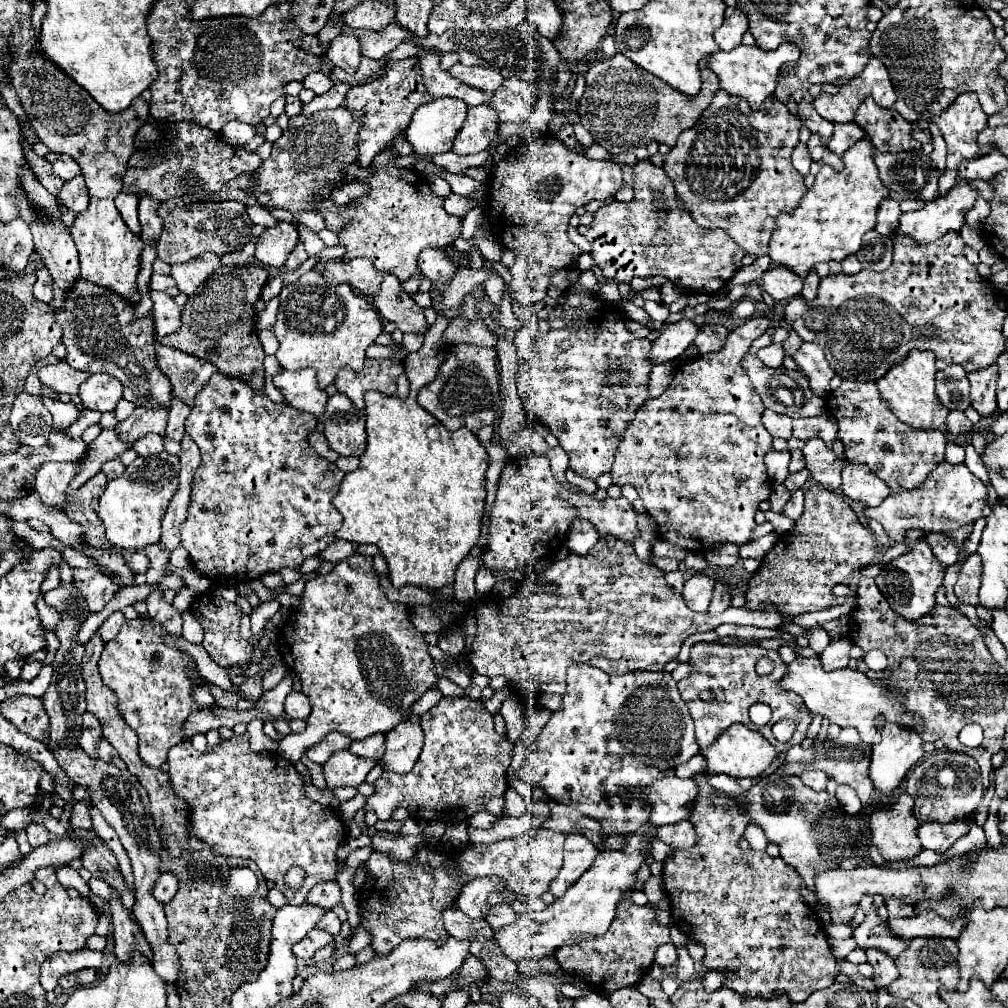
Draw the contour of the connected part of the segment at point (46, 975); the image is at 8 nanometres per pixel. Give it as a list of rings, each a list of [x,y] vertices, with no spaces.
[[[77,950],[77,952],[57,952],[41,966],[41,986],[45,990],[53,990],[61,976],[83,970],[83,968],[99,968],[103,960],[101,952],[93,950]]]

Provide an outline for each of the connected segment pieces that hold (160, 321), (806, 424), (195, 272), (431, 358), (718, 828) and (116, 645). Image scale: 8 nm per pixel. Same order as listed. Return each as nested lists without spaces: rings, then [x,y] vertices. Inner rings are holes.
[[[151,292],[153,316],[155,316],[155,336],[161,340],[167,334],[173,334],[181,326],[181,308],[165,292]]]
[[[821,414],[815,418],[797,418],[793,420],[793,436],[799,440],[819,438],[825,440],[827,448],[833,448],[837,440],[837,420],[829,414]]]
[[[205,252],[205,256],[197,256],[197,260],[189,260],[189,264],[173,264],[171,276],[181,292],[193,294],[199,284],[203,284],[219,266],[219,256],[213,252]]]
[[[443,316],[427,330],[425,344],[421,350],[407,354],[405,368],[407,378],[411,382],[411,394],[407,400],[397,396],[385,396],[379,392],[365,394],[365,412],[367,412],[367,450],[361,456],[359,468],[355,472],[345,474],[339,494],[333,500],[333,506],[343,516],[343,526],[337,530],[339,540],[347,540],[353,544],[375,544],[383,558],[387,560],[389,580],[395,588],[405,584],[437,590],[455,582],[455,570],[459,562],[469,554],[469,550],[479,540],[481,530],[481,514],[485,506],[485,470],[489,464],[489,456],[479,442],[479,438],[467,428],[459,428],[457,432],[449,432],[439,424],[429,412],[421,410],[417,404],[417,386],[425,386],[433,382],[439,366],[443,364],[443,346],[441,334],[447,328]],[[435,426],[435,442],[429,438],[429,428]]]
[[[703,772],[695,774],[697,780],[697,804],[689,814],[689,822],[697,832],[697,844],[685,850],[671,850],[671,856],[663,862],[663,888],[669,890],[673,924],[695,944],[705,948],[705,958],[701,964],[707,970],[737,972],[725,974],[723,988],[733,988],[735,992],[747,996],[773,998],[787,994],[791,1002],[805,1002],[815,990],[829,988],[839,974],[835,956],[829,950],[827,936],[821,930],[817,912],[809,908],[799,890],[803,886],[797,870],[781,856],[773,858],[767,852],[739,850],[737,842],[745,832],[745,826],[751,822],[747,814],[741,814],[739,802],[733,796],[717,792],[705,778]]]
[[[135,618],[121,626],[115,640],[107,642],[99,660],[99,674],[103,682],[117,694],[119,710],[125,722],[139,736],[139,756],[147,766],[159,768],[167,760],[171,746],[189,740],[185,736],[183,724],[187,716],[195,710],[217,710],[217,704],[199,706],[193,700],[191,690],[197,686],[195,676],[189,676],[189,668],[195,660],[165,642],[165,632],[161,624],[153,624],[147,618]]]

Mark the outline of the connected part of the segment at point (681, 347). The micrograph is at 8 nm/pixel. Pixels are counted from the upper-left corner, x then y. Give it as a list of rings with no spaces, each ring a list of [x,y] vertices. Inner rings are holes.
[[[681,320],[663,328],[661,336],[651,346],[651,352],[649,352],[651,364],[657,366],[679,358],[685,352],[685,348],[695,340],[697,330],[699,326],[695,326],[691,320]]]

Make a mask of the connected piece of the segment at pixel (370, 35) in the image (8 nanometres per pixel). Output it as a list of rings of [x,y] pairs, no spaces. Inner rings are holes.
[[[389,24],[383,32],[371,32],[371,30],[353,30],[349,26],[341,26],[341,32],[353,34],[355,38],[359,38],[361,44],[361,54],[365,58],[371,60],[381,60],[385,54],[389,54],[391,50],[395,50],[401,42],[409,40],[409,32],[405,32],[405,28],[401,28],[399,24]]]

